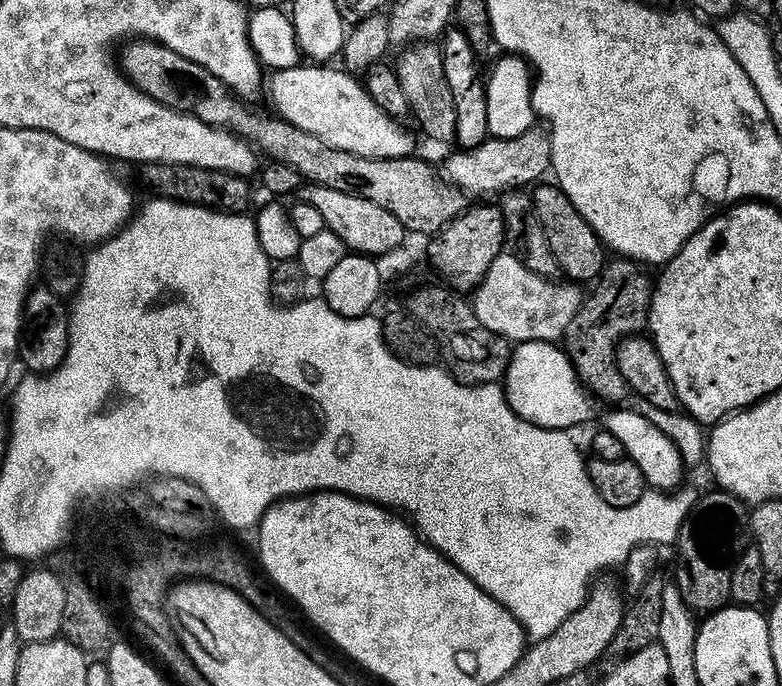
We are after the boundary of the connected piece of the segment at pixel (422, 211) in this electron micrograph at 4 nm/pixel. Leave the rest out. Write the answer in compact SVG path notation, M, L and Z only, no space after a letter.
M133 38L123 45L118 52L118 67L128 81L138 90L142 90L150 98L154 98L159 104L164 104L167 108L173 108L179 112L190 112L197 116L202 122L211 124L214 128L226 128L230 132L235 132L237 136L247 140L257 153L263 154L268 160L277 160L283 164L289 164L295 172L299 172L305 181L330 186L334 190L346 190L346 194L358 194L358 198L370 198L370 202L375 202L377 206L382 206L382 210L390 210L398 222L409 233L428 232L435 234L448 227L453 220L461 215L464 208L465 193L459 190L449 190L443 183L436 184L436 172L424 160L416 160L415 155L399 156L398 158L366 158L358 154L350 154L346 150L338 150L322 138L311 136L306 130L295 128L289 120L281 120L279 115L259 116L256 112L251 112L247 108L243 99L237 98L229 88L220 81L210 70L198 66L198 62L190 62L190 58L182 58L174 50L170 50L165 44L160 44L157 40L145 40L143 38Z

